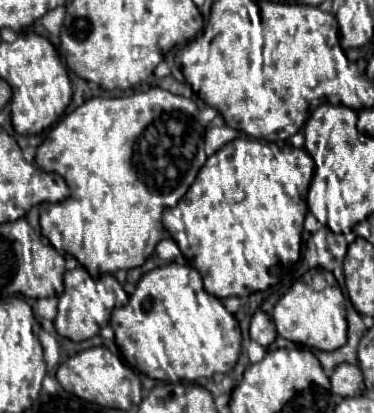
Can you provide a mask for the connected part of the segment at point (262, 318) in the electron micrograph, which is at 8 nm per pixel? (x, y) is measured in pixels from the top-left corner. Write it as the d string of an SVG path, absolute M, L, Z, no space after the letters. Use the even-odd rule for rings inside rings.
M261 310L255 312L255 316L251 318L251 340L261 344L263 348L267 348L269 344L275 342L275 338L277 338L277 330L275 330L271 316Z

